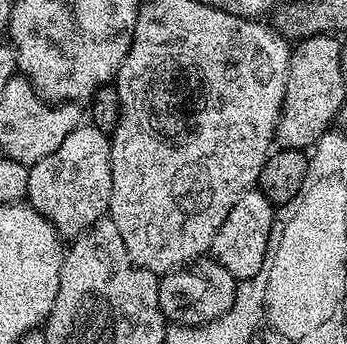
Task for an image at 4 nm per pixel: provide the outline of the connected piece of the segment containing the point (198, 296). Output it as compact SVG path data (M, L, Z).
M211 257L197 258L178 270L160 278L158 288L158 304L160 310L169 323L178 326L201 326L221 318L234 304L238 279L230 276L222 264L218 264Z

